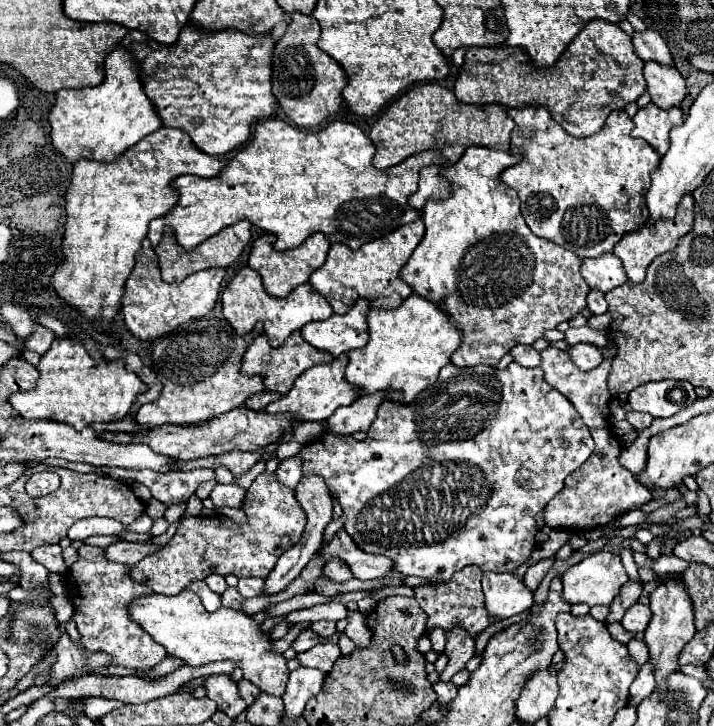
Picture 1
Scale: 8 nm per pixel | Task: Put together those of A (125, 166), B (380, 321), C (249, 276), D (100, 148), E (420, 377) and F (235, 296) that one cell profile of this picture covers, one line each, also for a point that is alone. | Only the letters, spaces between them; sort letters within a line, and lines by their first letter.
A
B E
C F
D

